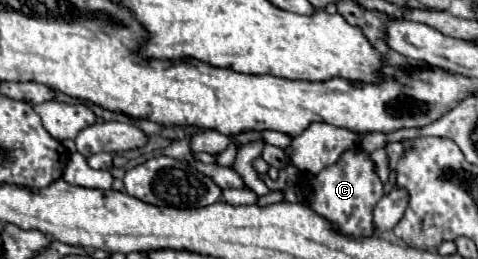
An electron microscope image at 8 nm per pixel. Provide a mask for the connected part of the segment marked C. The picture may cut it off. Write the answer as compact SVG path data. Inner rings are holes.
M347 150L335 166L329 166L321 172L321 178L313 184L313 194L305 202L309 204L319 216L333 222L339 232L353 234L353 236L371 236L373 222L371 222L371 210L383 196L383 184L379 176L373 172L373 162L367 154Z

